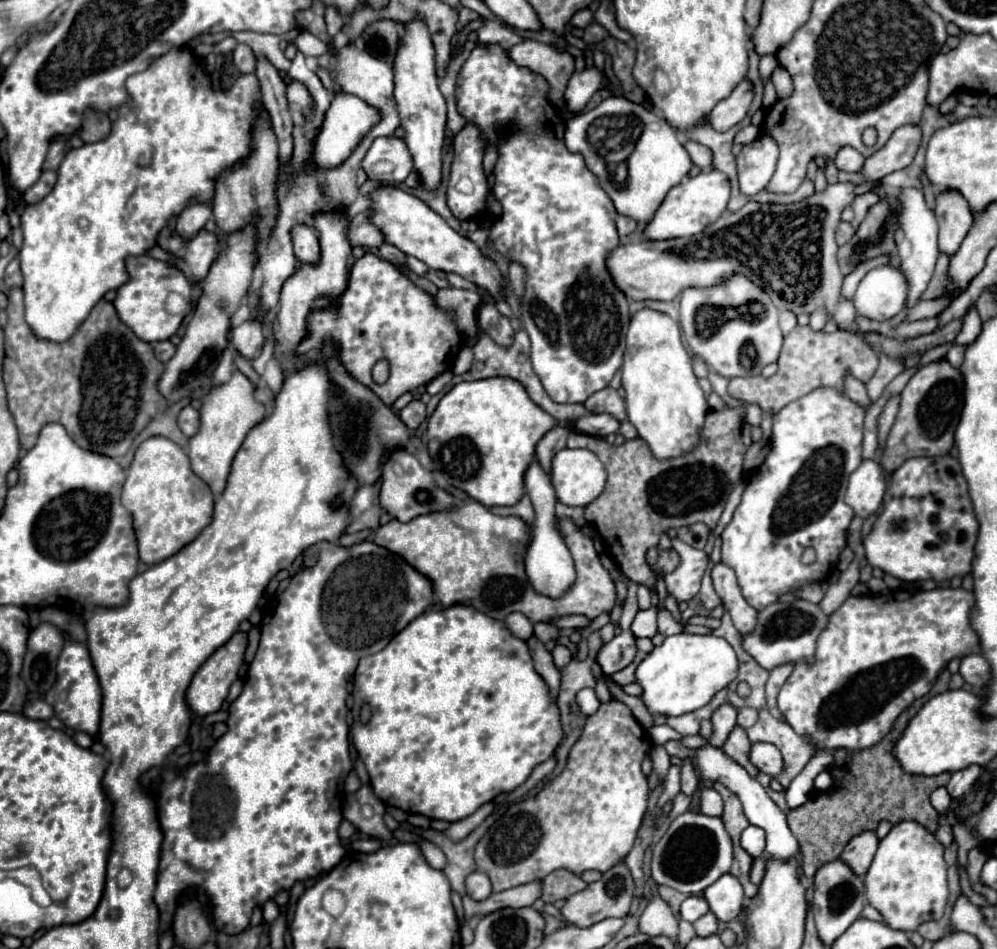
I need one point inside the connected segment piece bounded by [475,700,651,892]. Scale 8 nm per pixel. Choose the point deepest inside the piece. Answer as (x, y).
(587, 818)

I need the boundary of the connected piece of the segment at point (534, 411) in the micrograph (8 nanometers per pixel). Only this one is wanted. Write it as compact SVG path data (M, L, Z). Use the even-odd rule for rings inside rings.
M497 376L497 378L487 378L487 380L459 382L459 384L455 384L455 386L441 398L439 406L435 408L433 416L429 418L427 450L429 450L431 458L433 458L433 464L435 464L433 468L435 468L437 472L441 472L451 486L455 486L455 488L467 492L471 498L475 498L475 500L477 500L479 504L483 504L483 506L513 506L513 504L517 504L517 502L525 496L525 472L527 472L527 468L531 466L531 462L533 462L533 458L535 458L535 448L537 448L539 440L541 440L549 430L553 430L557 424L559 424L559 422L557 422L555 418L551 418L551 414L547 414L541 406L537 406L537 404L529 398L527 390L525 390L519 382L515 382L513 378L501 378L501 376Z

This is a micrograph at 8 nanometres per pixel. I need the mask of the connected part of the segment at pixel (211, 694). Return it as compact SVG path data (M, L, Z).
M237 632L225 646L221 646L199 670L197 674L193 676L191 684L189 684L189 690L187 690L187 704L189 704L189 710L197 716L207 716L207 714L213 714L221 708L223 700L227 698L227 692L229 692L229 686L231 682L237 678L237 672L239 672L239 666L243 662L243 654L245 654L245 646L247 646L247 634L245 632Z

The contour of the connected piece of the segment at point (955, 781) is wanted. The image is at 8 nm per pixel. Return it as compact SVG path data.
M969 766L965 770L959 770L951 776L949 784L947 784L947 790L951 796L967 796L969 792L973 792L973 786L975 782L979 780L981 776L981 768L979 766Z

